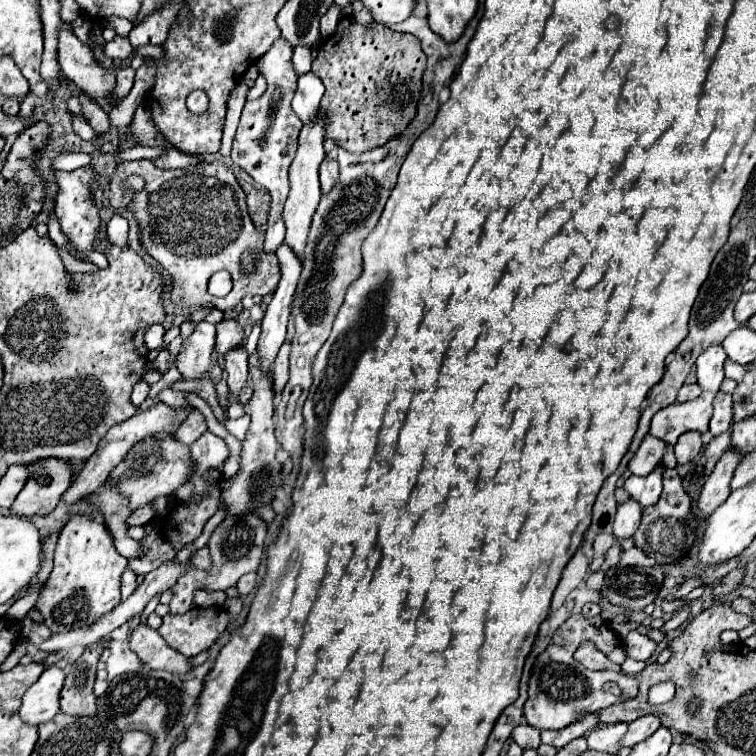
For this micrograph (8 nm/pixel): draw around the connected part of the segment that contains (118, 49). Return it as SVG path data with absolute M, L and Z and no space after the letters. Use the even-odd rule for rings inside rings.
M116 35L112 41L107 42L102 46L102 52L108 54L110 58L126 58L126 56L130 56L132 48L130 48L128 38Z

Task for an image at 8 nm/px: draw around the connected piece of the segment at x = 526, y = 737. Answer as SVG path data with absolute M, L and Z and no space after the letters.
M518 724L512 732L512 740L520 748L538 748L540 746L540 730L530 728L528 724Z

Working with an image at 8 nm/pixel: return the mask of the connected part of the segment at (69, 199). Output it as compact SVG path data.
M82 166L72 172L56 170L56 180L58 180L58 188L60 188L60 192L56 196L56 216L60 220L64 236L74 246L74 250L70 254L78 260L84 260L82 254L94 250L94 242L98 240L98 234L102 228L98 206L92 198L92 184L96 180L96 170L94 170L94 166Z

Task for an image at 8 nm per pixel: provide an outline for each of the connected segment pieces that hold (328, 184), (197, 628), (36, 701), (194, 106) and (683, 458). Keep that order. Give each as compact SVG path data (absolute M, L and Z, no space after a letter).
M324 160L320 166L320 184L322 184L322 192L328 194L334 184L338 182L340 170L338 170L338 162L336 160Z
M214 606L214 608L192 608L180 616L164 616L162 626L158 628L164 642L186 654L188 658L208 650L226 630L230 620L228 610Z
M48 666L42 672L40 680L26 690L20 706L20 718L30 726L38 726L52 720L60 712L58 700L62 686L64 672L58 666Z
M194 90L188 100L190 100L190 112L204 114L208 110L208 96L204 90Z
M698 432L682 434L674 446L674 452L676 452L678 464L688 464L702 452L702 434Z

